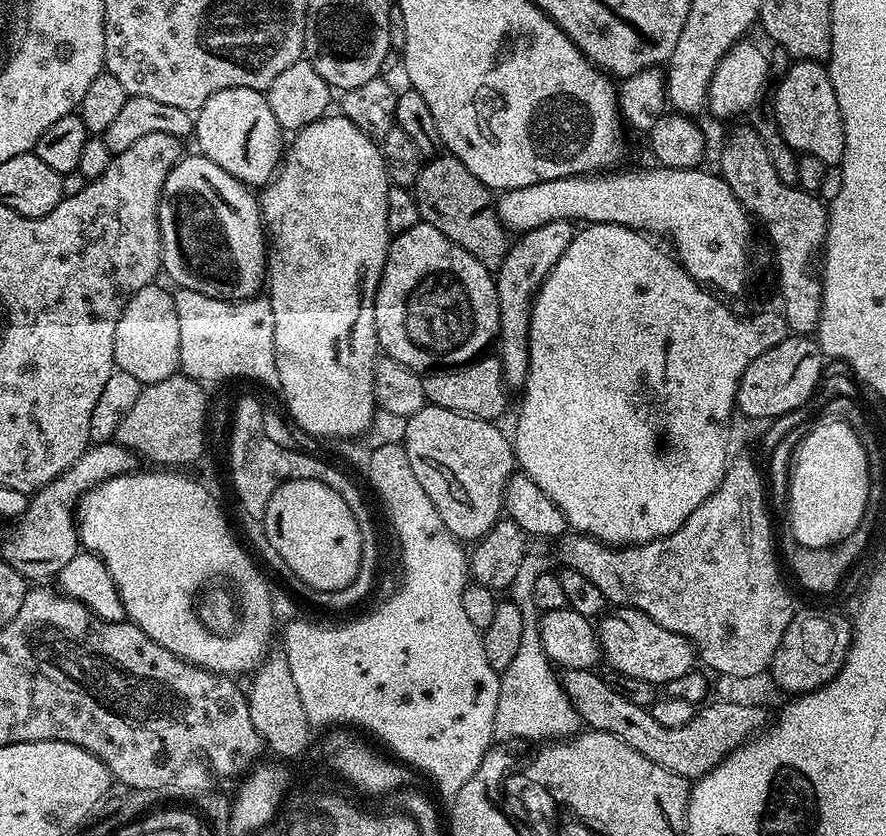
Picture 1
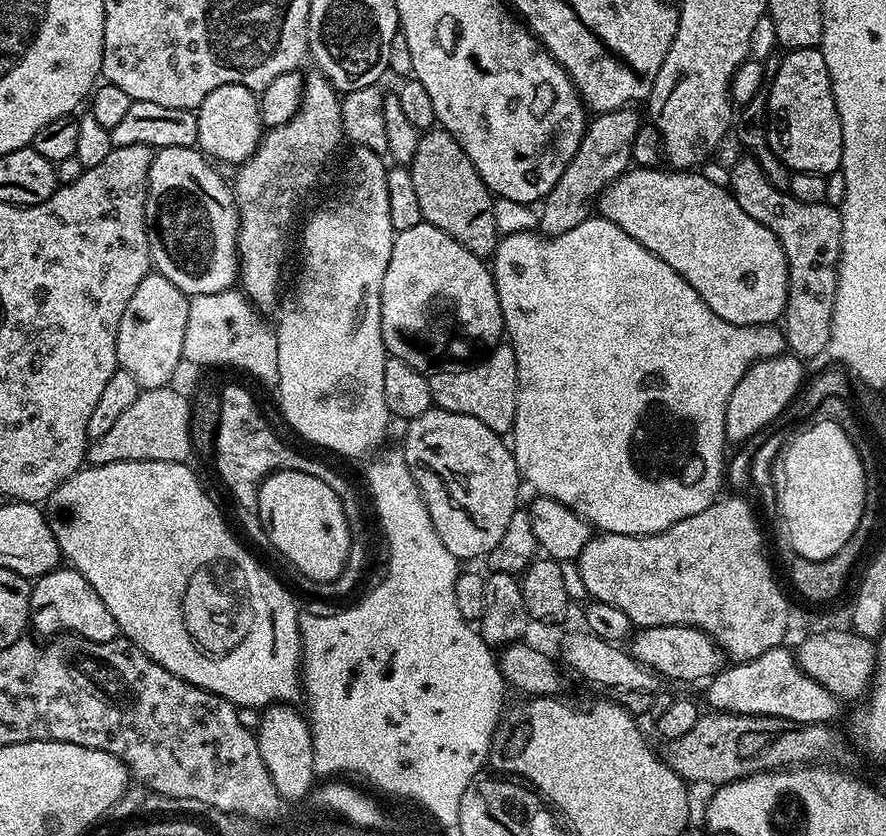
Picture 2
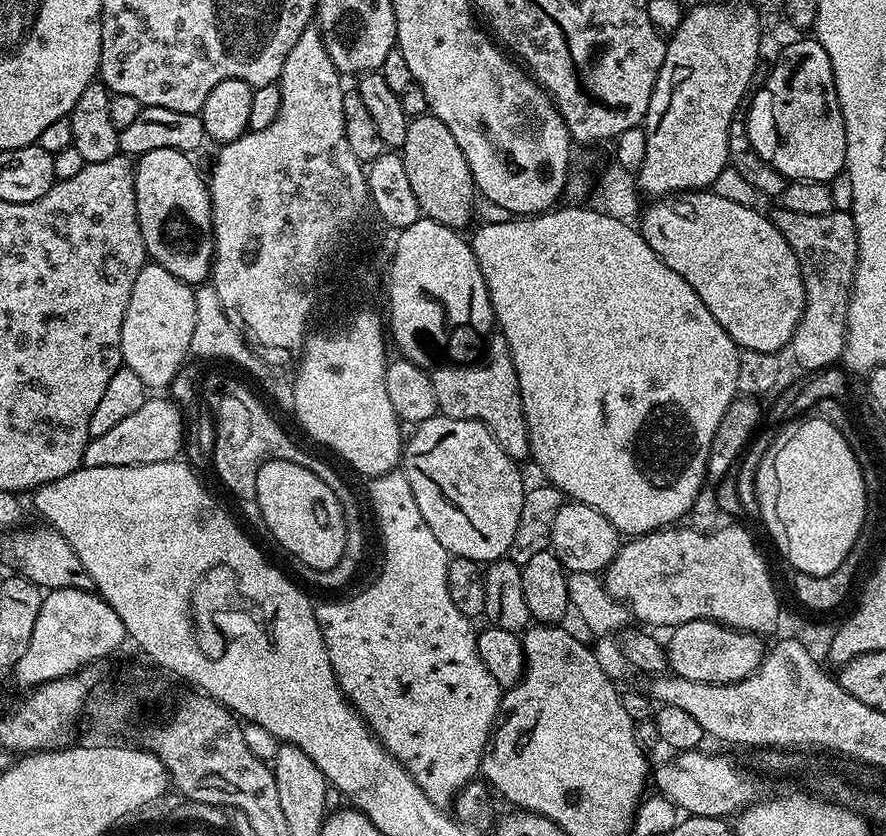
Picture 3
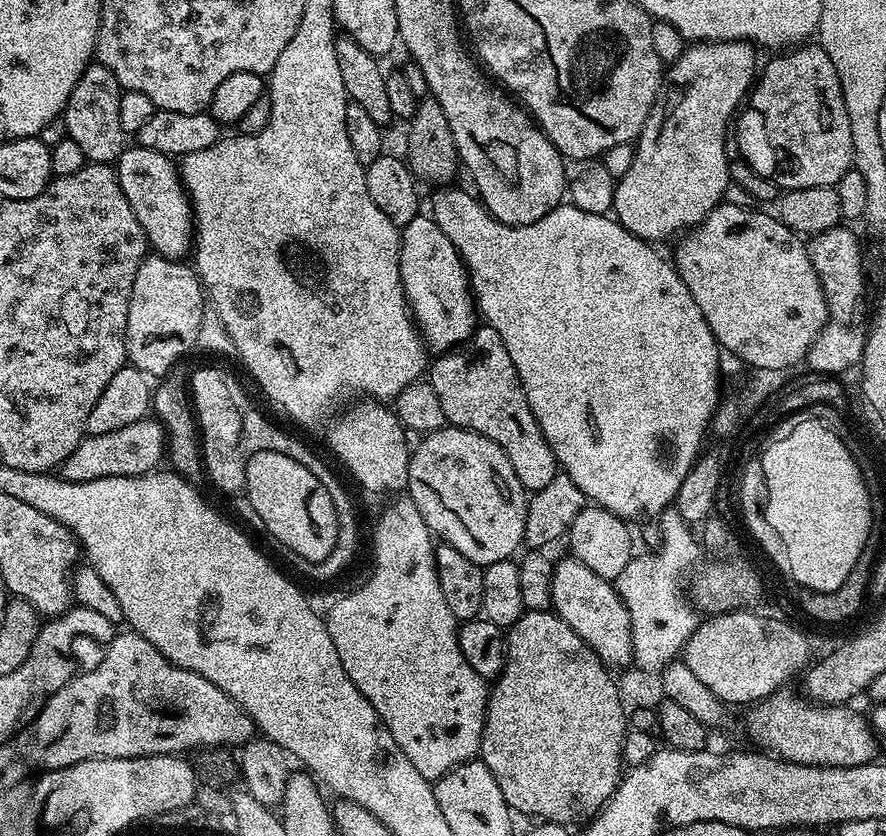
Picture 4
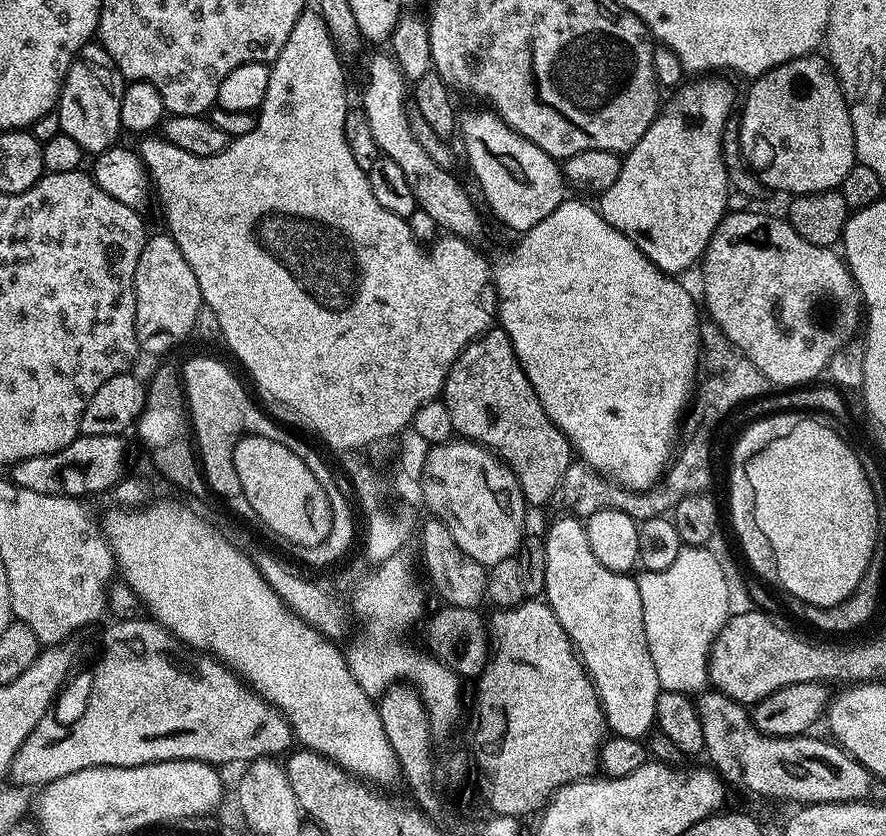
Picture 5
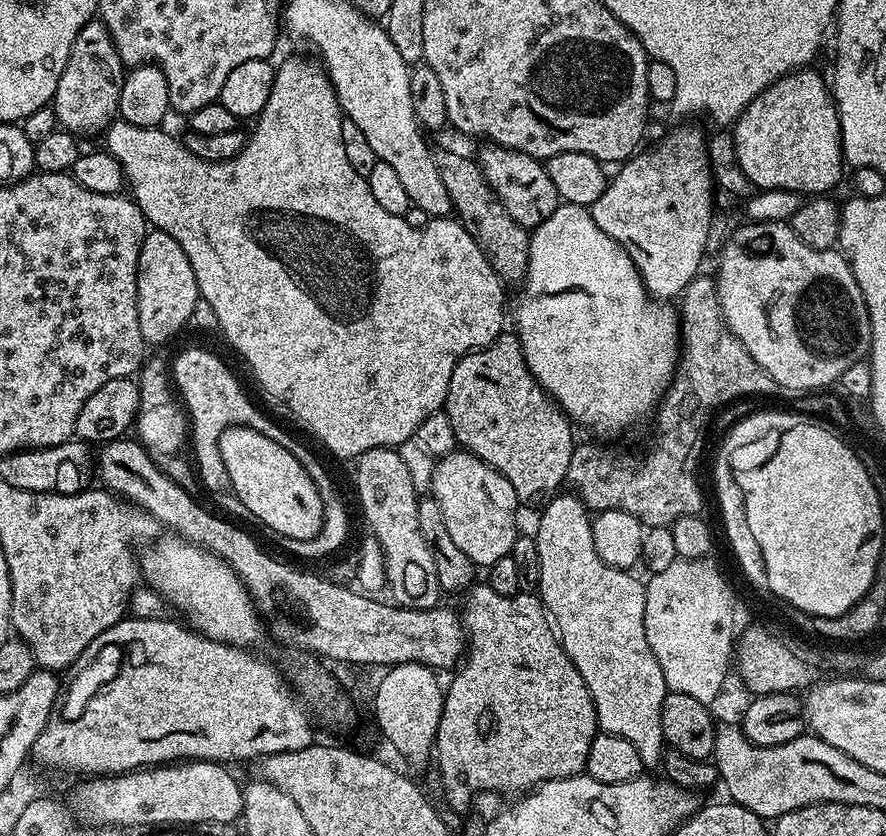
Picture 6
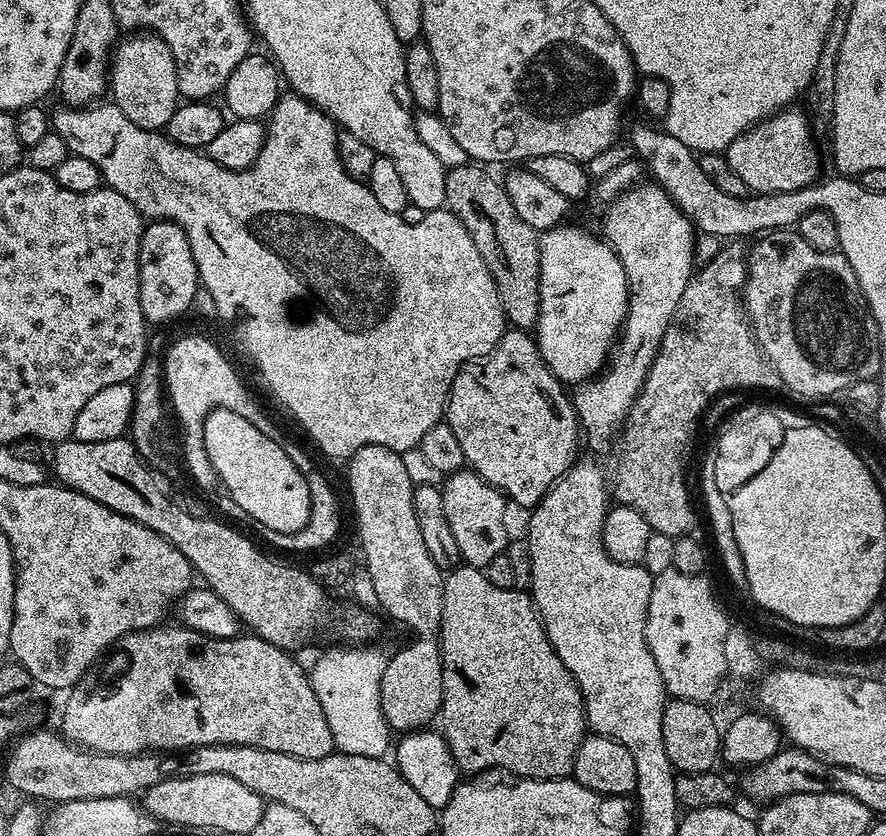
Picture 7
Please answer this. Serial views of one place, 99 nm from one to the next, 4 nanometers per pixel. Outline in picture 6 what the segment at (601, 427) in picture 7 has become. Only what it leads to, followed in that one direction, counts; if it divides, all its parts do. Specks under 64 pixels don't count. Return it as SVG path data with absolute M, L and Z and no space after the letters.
M684 122L681 128L676 128L665 140L660 140L656 148L649 152L640 150L631 158L623 161L620 168L609 179L606 190L598 202L590 205L594 222L614 242L618 242L630 254L634 266L640 272L642 282L649 296L671 301L671 296L679 297L684 287L701 271L700 263L708 252L707 238L712 232L714 215L712 215L712 188L714 192L714 177L712 166L708 162L708 145L706 132L695 128L692 122Z

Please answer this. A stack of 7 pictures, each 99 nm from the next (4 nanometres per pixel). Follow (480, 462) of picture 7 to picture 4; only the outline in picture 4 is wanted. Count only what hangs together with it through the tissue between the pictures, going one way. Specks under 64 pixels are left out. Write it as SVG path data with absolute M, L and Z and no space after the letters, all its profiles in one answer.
M487 326L477 327L472 339L467 341L463 350L452 350L447 354L437 356L440 357L437 360L435 357L427 369L426 383L434 390L434 394L438 394L438 402L442 402L442 414L445 421L451 427L465 428L482 434L490 438L490 442L503 448L506 458L510 458L510 466L514 466L514 474L518 474L522 482L525 493L539 494L551 489L552 483L558 479L556 455L554 450L550 450L530 410L530 402L518 378L518 370L514 370L514 362L510 362L510 350L506 350L506 342L502 342L502 334L498 334L498 330Z

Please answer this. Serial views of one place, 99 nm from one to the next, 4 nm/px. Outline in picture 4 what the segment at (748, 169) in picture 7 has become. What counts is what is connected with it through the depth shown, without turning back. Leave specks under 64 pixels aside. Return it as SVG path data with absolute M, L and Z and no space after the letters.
M804 42L773 56L776 57L765 68L763 65L734 124L744 160L754 166L758 174L773 180L780 190L806 186L833 187L854 164L850 114L846 110L842 86L838 82L838 70L834 70L830 54L826 54L826 50L816 42Z

